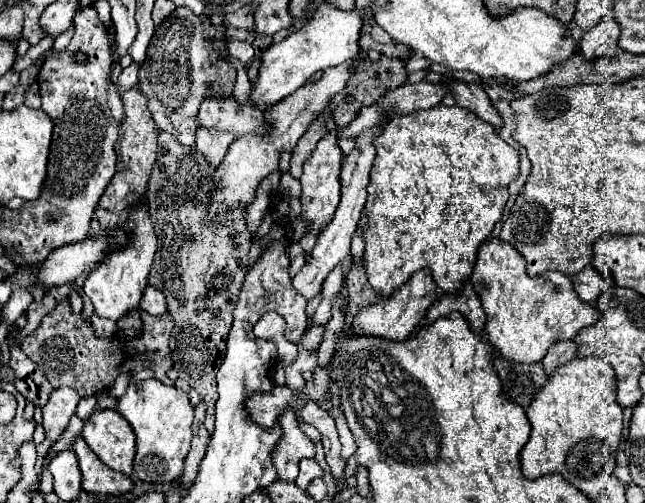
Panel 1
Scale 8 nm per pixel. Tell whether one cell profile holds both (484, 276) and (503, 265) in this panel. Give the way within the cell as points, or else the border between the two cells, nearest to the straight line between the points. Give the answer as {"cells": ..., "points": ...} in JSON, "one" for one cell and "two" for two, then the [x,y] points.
{"cells":"one","points":[[496,271]]}

